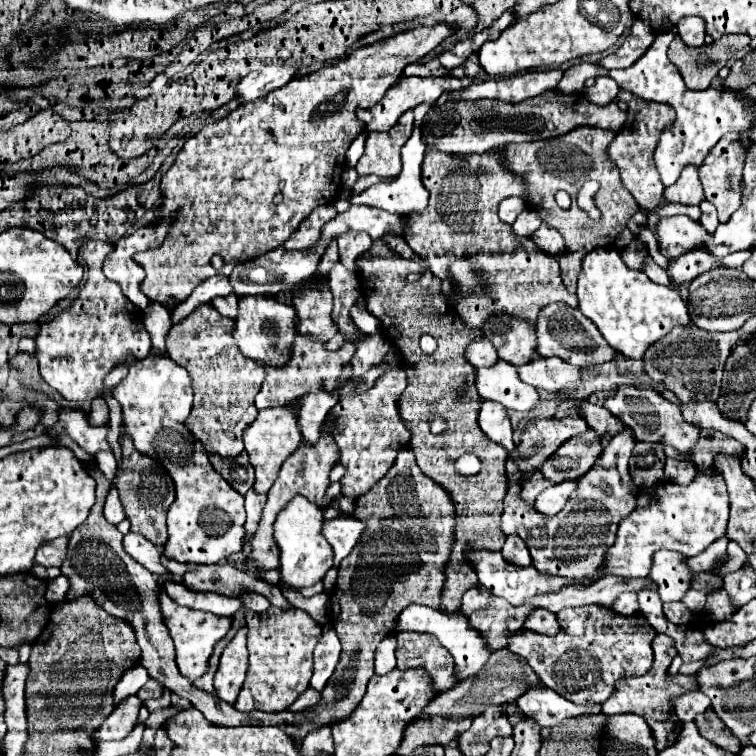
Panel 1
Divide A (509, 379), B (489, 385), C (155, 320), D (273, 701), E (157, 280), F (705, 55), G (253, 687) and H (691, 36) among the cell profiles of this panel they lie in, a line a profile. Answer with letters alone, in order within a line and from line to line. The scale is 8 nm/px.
A B
C
D G
E
F
H

